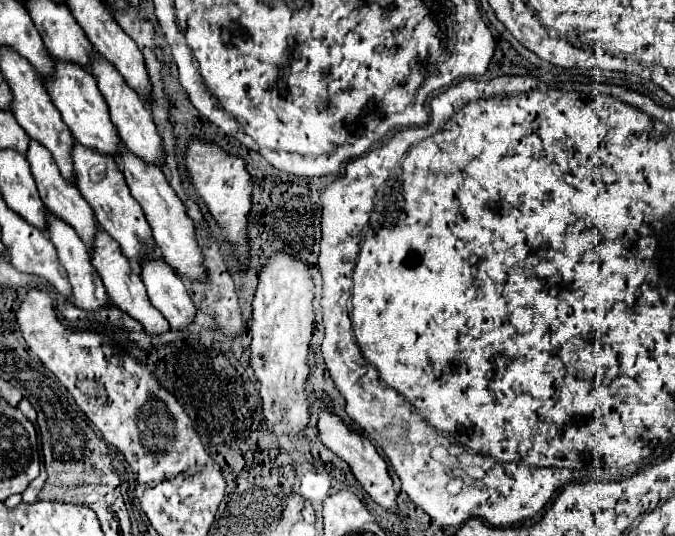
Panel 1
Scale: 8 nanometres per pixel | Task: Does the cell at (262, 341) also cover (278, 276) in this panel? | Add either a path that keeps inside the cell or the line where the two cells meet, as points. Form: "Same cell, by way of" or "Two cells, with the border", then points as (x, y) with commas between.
Same cell, by way of (258, 339), (277, 305)

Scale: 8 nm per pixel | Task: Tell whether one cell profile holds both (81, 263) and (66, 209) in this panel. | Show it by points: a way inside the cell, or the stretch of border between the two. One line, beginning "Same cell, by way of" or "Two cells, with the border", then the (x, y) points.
Two cells, with the border (46, 211), (51, 211), (69, 224), (69, 226), (72, 226), (81, 237), (81, 240), (89, 246)

